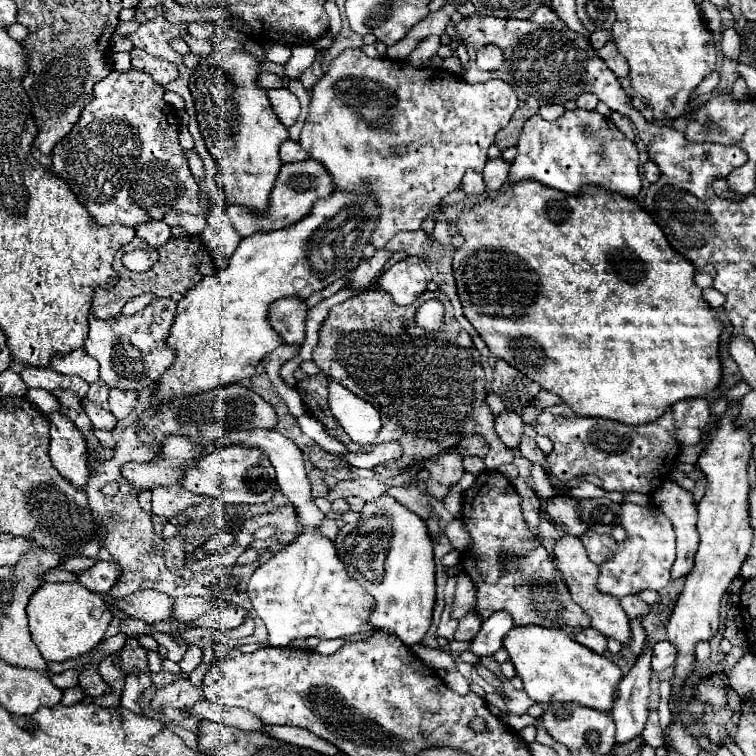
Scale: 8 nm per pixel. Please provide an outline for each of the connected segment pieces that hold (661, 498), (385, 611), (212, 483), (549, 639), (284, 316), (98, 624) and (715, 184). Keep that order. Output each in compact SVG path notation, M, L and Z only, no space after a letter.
M662 483L654 495L654 505L664 511L676 531L676 547L678 555L672 567L672 579L688 575L694 565L694 555L698 549L698 531L696 517L698 511L692 503L692 493L684 491L676 483Z
M392 497L366 503L356 523L346 523L334 541L350 579L356 579L374 599L368 615L372 629L394 631L406 647L418 645L432 619L434 553L426 523Z
M224 445L202 457L192 469L186 471L182 485L200 495L216 497L224 503L240 505L240 503L266 503L276 493L276 473L272 471L272 463L258 449L248 449L244 445Z
M538 625L514 627L504 637L504 647L516 667L518 677L524 681L524 691L536 703L578 703L596 711L610 713L614 707L614 693L624 677L620 667L604 655L590 651L576 643L562 629L546 629Z
M284 297L272 303L270 307L270 323L282 337L284 345L302 343L306 337L306 317L308 305L300 297Z
M42 583L42 587L32 593L26 613L32 641L48 661L66 661L88 653L102 641L112 621L112 613L102 597L80 583Z
M716 177L716 179L712 181L712 189L714 189L714 193L716 193L718 197L722 197L722 199L730 199L730 201L740 201L740 199L744 199L742 195L736 195L736 197L734 197L734 193L730 193L730 189L728 189L728 185L726 185L726 181L724 181L722 177Z

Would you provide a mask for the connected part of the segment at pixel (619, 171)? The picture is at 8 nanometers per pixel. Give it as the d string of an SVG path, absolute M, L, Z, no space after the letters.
M574 109L566 111L556 121L546 121L540 115L534 115L528 123L524 123L516 149L518 153L510 163L508 173L510 185L522 179L534 179L570 195L576 195L576 191L584 185L594 185L606 189L608 193L620 193L628 199L636 199L642 189L636 145L598 111Z

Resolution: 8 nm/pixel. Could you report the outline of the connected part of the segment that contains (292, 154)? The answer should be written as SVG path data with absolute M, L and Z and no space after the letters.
M288 139L288 141L280 147L280 159L282 159L282 163L304 161L304 159L308 159L308 153L300 147L300 143L298 143L298 141Z

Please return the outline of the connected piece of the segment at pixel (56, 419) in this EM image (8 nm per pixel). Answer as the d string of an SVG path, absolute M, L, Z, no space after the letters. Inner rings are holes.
M52 413L48 415L52 429L50 429L50 459L52 465L78 489L88 487L88 447L84 435L74 427L74 423L62 415Z

